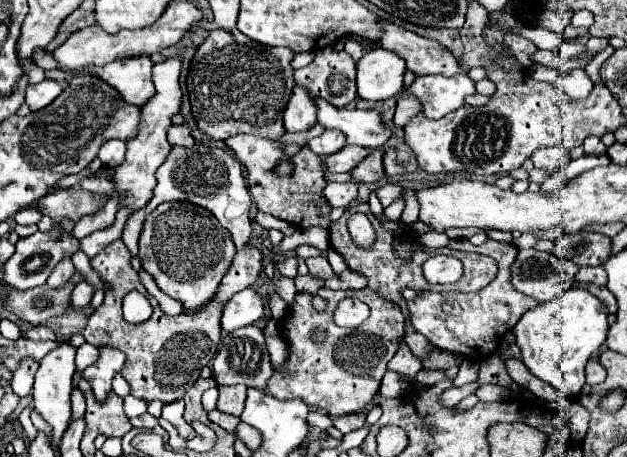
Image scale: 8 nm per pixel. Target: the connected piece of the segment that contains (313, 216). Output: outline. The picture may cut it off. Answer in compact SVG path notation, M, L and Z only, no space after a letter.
M235 135L227 139L227 147L233 151L233 155L239 159L241 165L247 169L247 181L249 181L249 191L251 197L257 205L259 211L269 213L277 219L285 219L297 227L325 227L329 229L329 219L327 213L331 205L323 197L323 189L327 185L321 169L321 157L311 153L309 147L303 147L291 161L295 165L291 177L275 177L273 167L285 157L281 151L281 145L265 139L265 137L255 137L255 135Z

